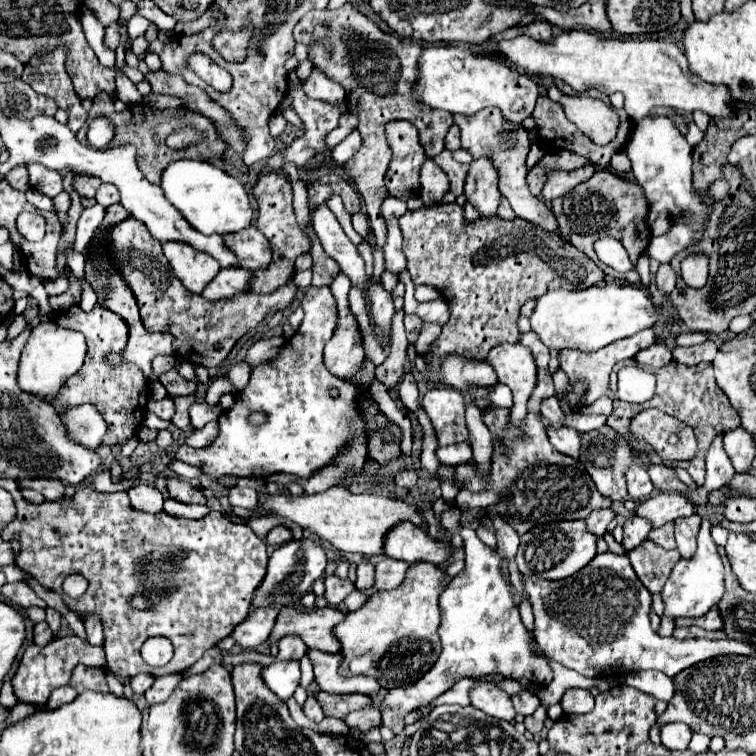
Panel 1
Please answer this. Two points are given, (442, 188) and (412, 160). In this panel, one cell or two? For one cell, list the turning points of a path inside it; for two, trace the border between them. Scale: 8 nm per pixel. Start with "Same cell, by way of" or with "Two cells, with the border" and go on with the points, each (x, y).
Two cells, with the border (419, 196), (420, 170), (421, 167), (424, 165), (424, 162), (427, 160), (427, 158)

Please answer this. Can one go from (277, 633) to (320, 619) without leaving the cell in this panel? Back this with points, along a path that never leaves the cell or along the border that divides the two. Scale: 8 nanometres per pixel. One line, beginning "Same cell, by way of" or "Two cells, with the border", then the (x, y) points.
Same cell, by way of (298, 624)

